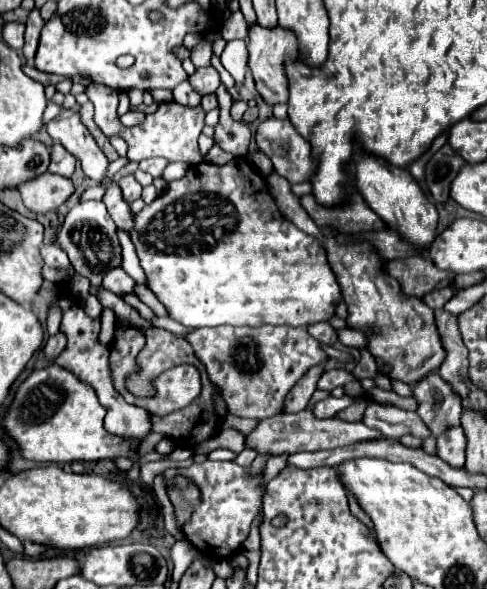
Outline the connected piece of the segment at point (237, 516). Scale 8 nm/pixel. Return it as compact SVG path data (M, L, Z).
M204 461L202 465L200 463L194 463L194 465L188 465L188 467L168 467L162 477L164 477L164 485L170 487L174 483L176 477L186 477L190 479L198 489L200 489L200 505L194 507L190 519L184 523L182 531L184 535L188 537L188 541L192 545L196 545L202 553L210 555L210 557L230 557L234 551L240 551L240 545L242 541L248 537L248 531L250 531L250 525L254 521L254 517L258 513L262 513L262 487L260 487L260 477L250 477L248 475L250 467L244 469L240 465L236 465L234 461Z

